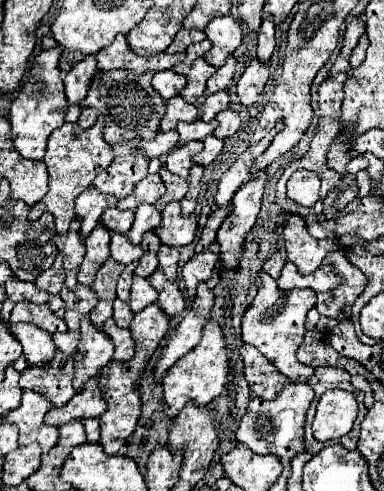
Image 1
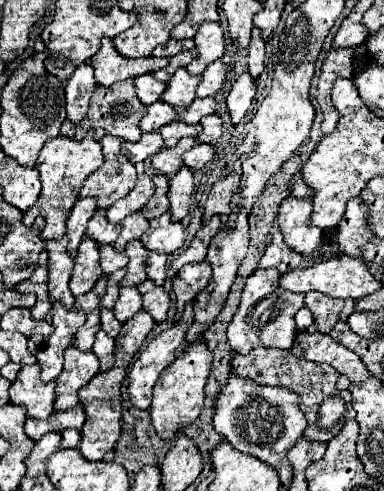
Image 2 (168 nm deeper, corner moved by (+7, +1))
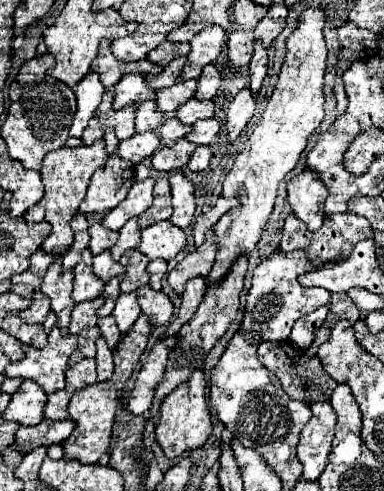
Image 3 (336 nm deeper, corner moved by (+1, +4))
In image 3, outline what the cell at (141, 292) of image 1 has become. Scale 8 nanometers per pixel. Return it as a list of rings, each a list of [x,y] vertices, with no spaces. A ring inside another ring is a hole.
[[[120,293],[120,297],[116,299],[116,307],[112,311],[114,319],[116,319],[116,325],[122,333],[126,333],[134,321],[140,317],[142,309],[138,305],[138,299],[136,299],[136,293]]]

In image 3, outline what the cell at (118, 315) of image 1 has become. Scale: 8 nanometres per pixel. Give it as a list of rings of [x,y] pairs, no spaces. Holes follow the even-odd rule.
[[[108,315],[108,317],[100,317],[100,319],[98,319],[98,327],[100,327],[102,335],[106,337],[108,345],[114,349],[114,347],[116,347],[116,343],[120,341],[120,337],[122,337],[120,329],[116,327],[116,321],[114,321],[114,317],[112,317],[112,315]]]

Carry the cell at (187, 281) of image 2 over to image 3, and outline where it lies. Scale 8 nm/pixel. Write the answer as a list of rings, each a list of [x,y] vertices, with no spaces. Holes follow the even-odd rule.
[[[194,277],[186,283],[184,287],[184,293],[182,293],[182,305],[178,309],[178,315],[174,317],[174,323],[168,325],[166,329],[166,335],[174,335],[178,333],[180,325],[184,325],[186,321],[190,321],[190,317],[196,313],[196,309],[200,307],[202,303],[202,297],[206,295],[206,281],[204,277]]]

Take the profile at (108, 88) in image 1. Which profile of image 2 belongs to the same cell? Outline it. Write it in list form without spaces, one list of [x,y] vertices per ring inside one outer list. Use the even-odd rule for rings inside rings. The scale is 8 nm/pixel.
[[[124,80],[124,82],[114,82],[112,86],[104,88],[98,86],[92,100],[90,100],[90,110],[86,114],[86,118],[76,126],[76,140],[82,140],[84,134],[94,128],[94,138],[102,140],[104,134],[112,134],[112,136],[120,136],[128,142],[136,142],[140,140],[142,130],[138,128],[140,118],[146,114],[146,106],[138,100],[136,90],[134,90],[134,80]]]

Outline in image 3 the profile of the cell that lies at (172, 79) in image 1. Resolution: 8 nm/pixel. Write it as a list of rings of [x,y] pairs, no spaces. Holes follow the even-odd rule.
[[[136,73],[136,75],[126,75],[116,87],[114,87],[116,95],[114,95],[114,109],[122,109],[128,103],[144,103],[148,99],[156,97],[156,91],[146,83],[144,75]]]

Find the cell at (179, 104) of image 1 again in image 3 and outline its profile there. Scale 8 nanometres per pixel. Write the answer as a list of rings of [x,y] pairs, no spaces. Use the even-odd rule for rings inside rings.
[[[146,101],[138,105],[138,115],[136,115],[136,133],[146,133],[146,131],[156,131],[162,125],[164,113],[158,111],[156,101]]]

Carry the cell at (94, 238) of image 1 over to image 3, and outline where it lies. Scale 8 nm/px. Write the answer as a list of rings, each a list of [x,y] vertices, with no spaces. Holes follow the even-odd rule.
[[[86,247],[82,253],[80,263],[74,267],[74,301],[86,301],[86,299],[96,299],[104,291],[104,281],[94,275],[92,271],[92,253]]]

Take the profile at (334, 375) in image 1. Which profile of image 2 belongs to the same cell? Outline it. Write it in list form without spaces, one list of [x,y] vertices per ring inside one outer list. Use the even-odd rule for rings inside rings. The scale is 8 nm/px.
[[[258,346],[250,354],[246,354],[246,356],[234,354],[232,356],[232,368],[242,378],[250,378],[250,380],[260,382],[260,384],[266,384],[266,386],[280,384],[282,388],[288,388],[294,394],[298,394],[300,396],[300,410],[308,418],[308,428],[304,432],[306,438],[320,440],[320,442],[328,442],[334,434],[338,434],[338,424],[332,430],[324,430],[318,424],[318,408],[324,402],[324,398],[330,398],[330,396],[338,396],[340,394],[340,390],[336,390],[336,380],[338,380],[340,374],[336,370],[332,370],[332,366],[318,364],[318,362],[310,362],[310,360],[304,360],[304,358],[296,358],[296,354],[292,354],[292,350],[260,348]]]

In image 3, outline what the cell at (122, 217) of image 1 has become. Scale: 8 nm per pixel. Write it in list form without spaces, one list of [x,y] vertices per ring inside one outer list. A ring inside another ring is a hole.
[[[94,223],[88,229],[88,233],[90,233],[90,251],[92,251],[92,255],[98,255],[100,251],[110,249],[118,239],[118,231],[106,229],[106,227],[102,227],[102,223]]]

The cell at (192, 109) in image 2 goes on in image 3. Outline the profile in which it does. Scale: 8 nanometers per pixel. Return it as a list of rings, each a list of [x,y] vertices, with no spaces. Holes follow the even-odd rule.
[[[190,99],[186,105],[182,105],[178,109],[178,119],[186,125],[194,125],[198,119],[210,119],[214,115],[214,101],[198,101],[198,99]]]

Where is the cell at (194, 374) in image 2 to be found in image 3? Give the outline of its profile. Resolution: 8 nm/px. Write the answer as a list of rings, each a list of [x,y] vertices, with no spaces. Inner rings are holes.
[[[200,369],[192,371],[186,383],[176,387],[170,395],[166,395],[160,403],[160,419],[156,425],[156,439],[166,453],[168,459],[180,457],[182,453],[196,449],[204,445],[208,435],[212,433],[212,423],[210,423],[210,413],[206,405],[206,379]]]

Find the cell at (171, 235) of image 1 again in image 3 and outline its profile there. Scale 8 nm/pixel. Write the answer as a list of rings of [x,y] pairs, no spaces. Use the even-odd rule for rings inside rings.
[[[160,221],[146,229],[142,229],[142,243],[140,251],[148,259],[174,259],[182,249],[186,247],[186,235],[180,227],[176,227],[172,221]]]

